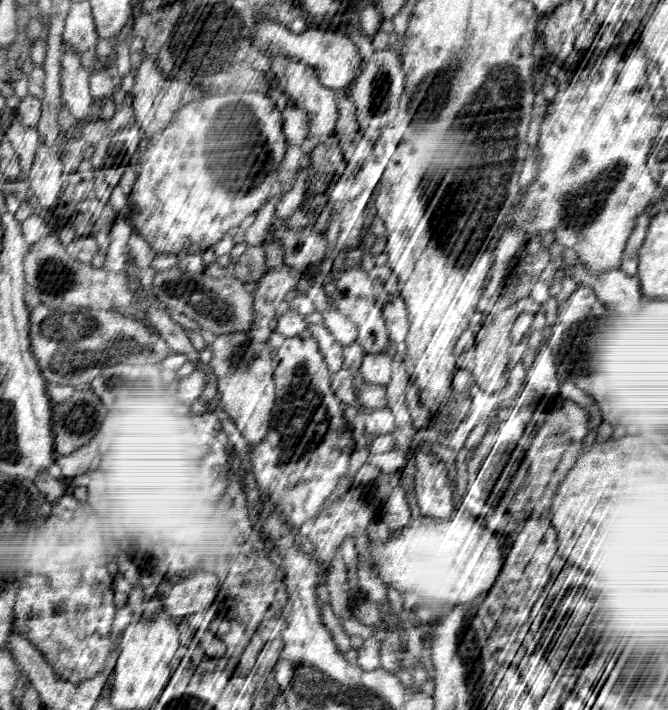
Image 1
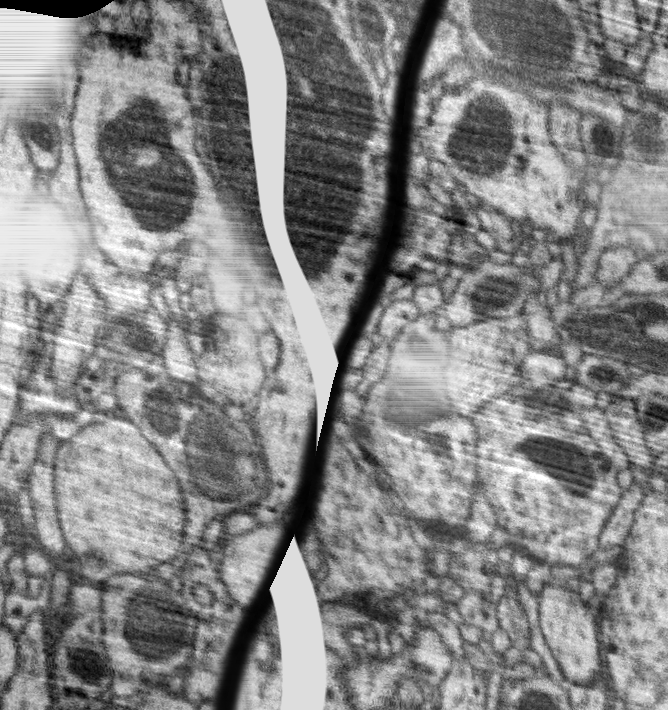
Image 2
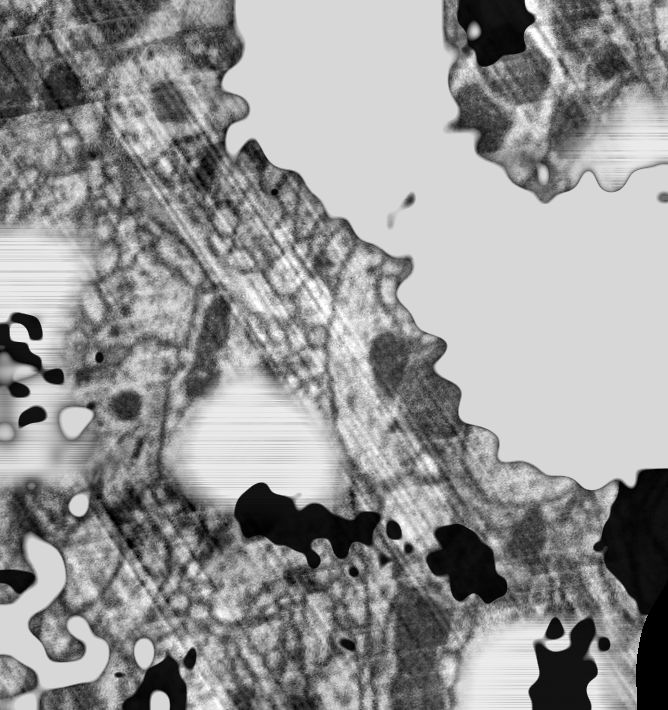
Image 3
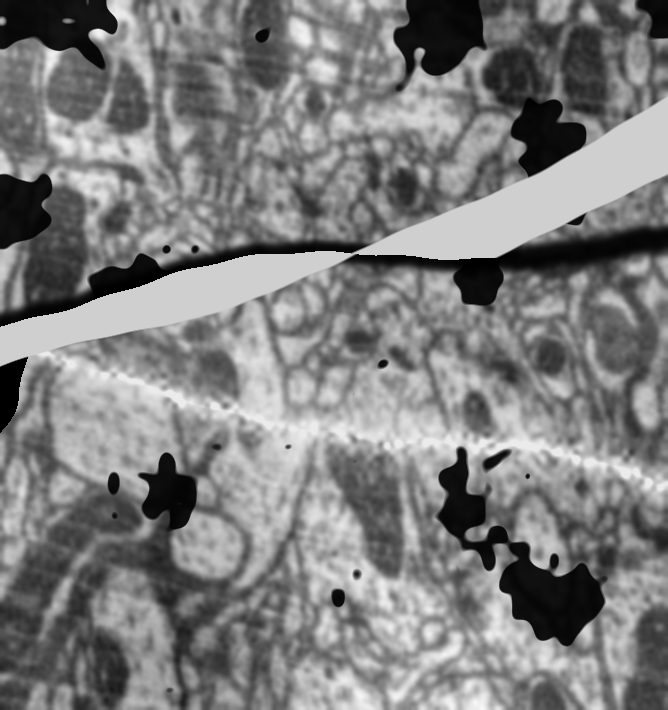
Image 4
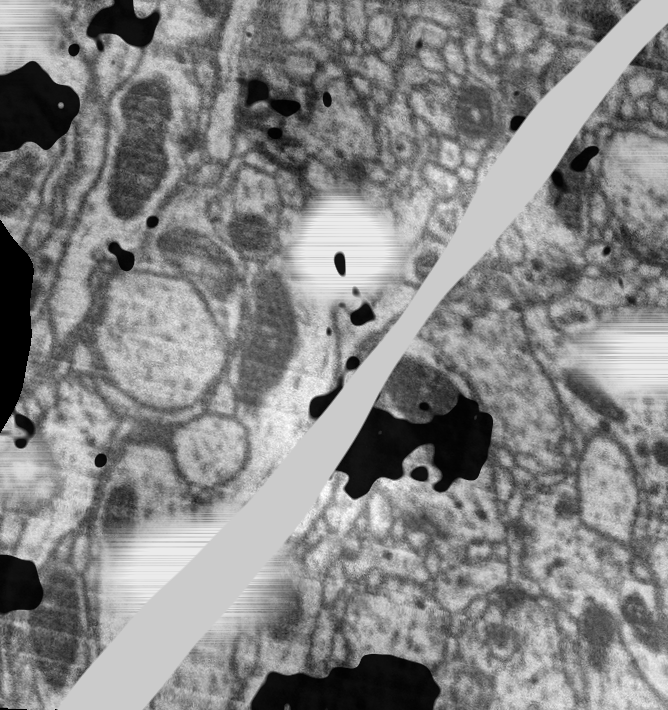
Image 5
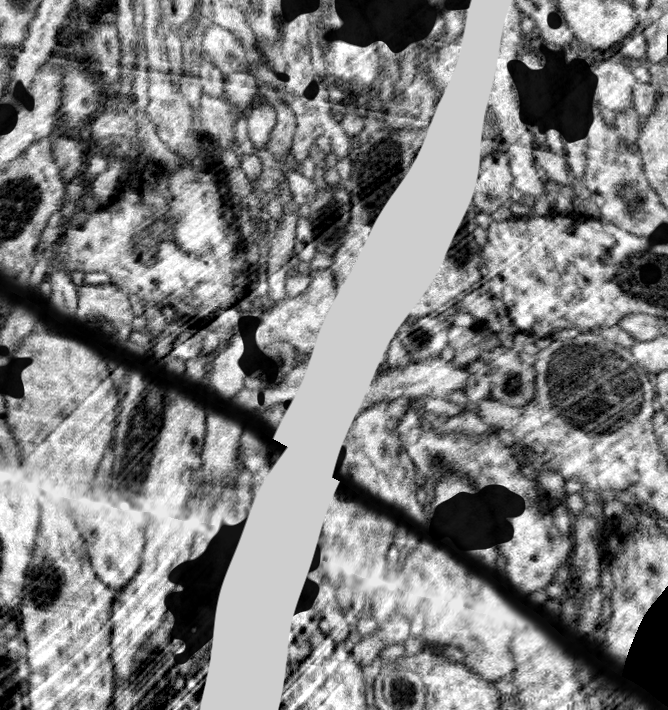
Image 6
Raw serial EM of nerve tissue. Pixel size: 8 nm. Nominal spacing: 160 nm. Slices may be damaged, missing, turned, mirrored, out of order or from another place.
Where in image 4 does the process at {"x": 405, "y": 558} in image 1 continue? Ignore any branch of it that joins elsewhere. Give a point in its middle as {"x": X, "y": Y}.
{"x": 208, "y": 546}

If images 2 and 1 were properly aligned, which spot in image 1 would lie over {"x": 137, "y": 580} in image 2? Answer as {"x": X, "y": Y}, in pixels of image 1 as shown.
{"x": 590, "y": 586}

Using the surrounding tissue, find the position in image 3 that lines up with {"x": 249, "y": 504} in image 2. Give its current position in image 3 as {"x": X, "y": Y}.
{"x": 412, "y": 440}

